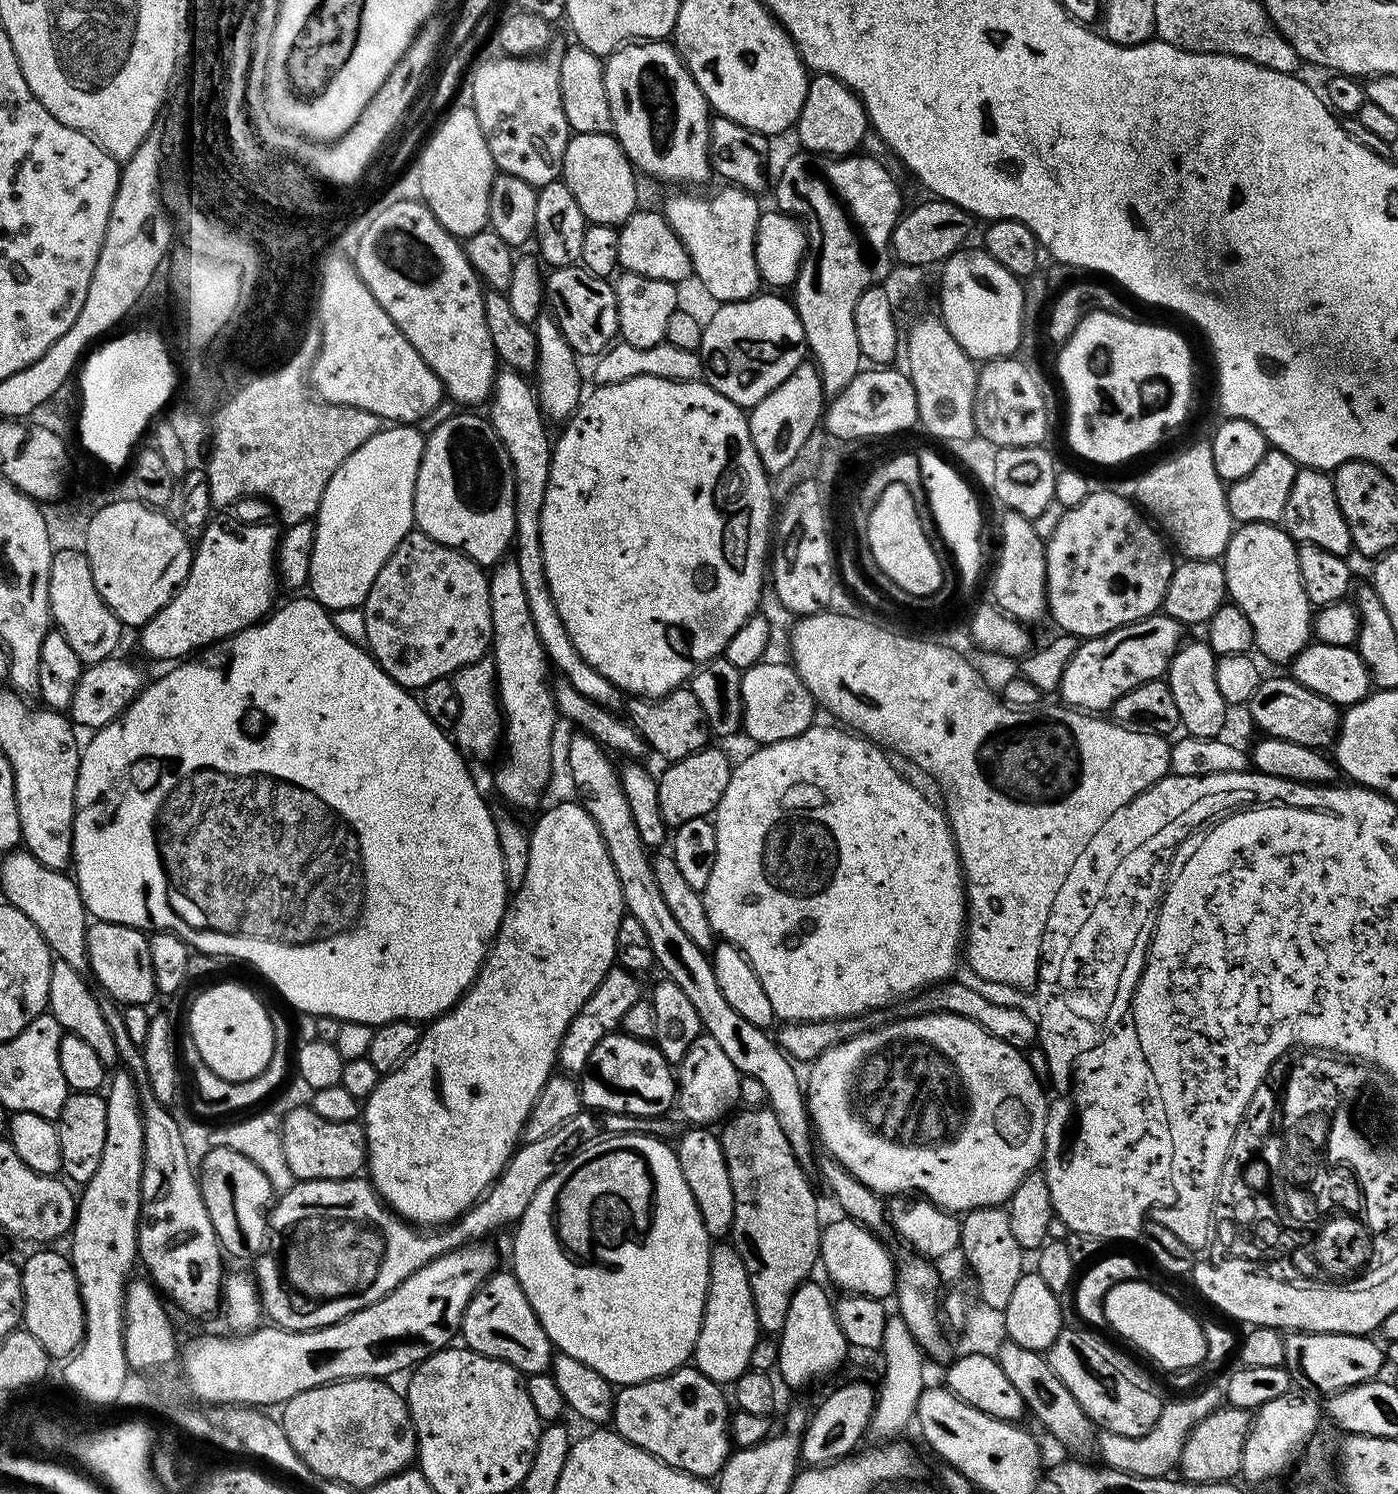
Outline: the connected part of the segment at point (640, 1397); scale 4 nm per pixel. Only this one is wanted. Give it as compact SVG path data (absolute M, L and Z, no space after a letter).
M685 1366L656 1380L623 1385L615 1393L615 1398L611 1423L614 1430L622 1438L626 1438L626 1442L646 1450L654 1458L680 1472L705 1478L719 1477L722 1466L730 1455L730 1400L725 1389L716 1381L706 1378L706 1374L702 1374L699 1368Z

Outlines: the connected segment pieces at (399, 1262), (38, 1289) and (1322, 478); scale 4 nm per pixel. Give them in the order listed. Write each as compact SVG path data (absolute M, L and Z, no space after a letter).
M581 1110L570 1118L554 1134L538 1138L538 1142L521 1143L507 1168L496 1183L460 1217L459 1220L432 1230L429 1236L423 1236L419 1227L400 1219L391 1208L380 1199L376 1189L364 1178L350 1180L301 1180L288 1192L283 1193L273 1203L268 1213L267 1252L259 1257L254 1271L254 1283L260 1294L260 1306L265 1317L268 1316L277 1328L288 1332L313 1332L340 1320L347 1320L350 1314L378 1302L390 1290L394 1290L414 1270L429 1264L447 1252L453 1252L464 1244L483 1241L491 1232L499 1228L515 1225L524 1217L526 1206L538 1194L538 1190L551 1178L559 1165L565 1164L581 1148L601 1139L602 1133L608 1136L626 1136L629 1134L660 1134L665 1121L660 1118L645 1118L630 1114L605 1112L599 1116L591 1110Z
M36 1252L22 1264L24 1291L23 1327L48 1352L49 1357L68 1358L79 1348L84 1336L84 1310L75 1271L69 1257L60 1252Z
M1300 468L1297 471L1294 486L1290 486L1290 498L1286 498L1282 527L1297 545L1322 546L1322 550L1330 550L1330 554L1342 557L1347 557L1353 551L1346 518L1342 518L1342 510L1338 510L1338 498L1334 494L1331 475L1318 472L1315 468Z

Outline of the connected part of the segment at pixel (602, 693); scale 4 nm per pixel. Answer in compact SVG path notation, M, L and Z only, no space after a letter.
M511 370L497 371L496 382L490 397L491 404L492 416L490 415L490 423L492 429L498 434L502 446L510 458L510 466L514 470L514 526L516 527L514 559L522 577L522 587L526 589L526 602L530 606L530 618L534 618L534 630L538 630L538 638L544 647L544 655L555 667L556 664L560 667L559 675L568 680L570 686L574 686L574 690L578 690L578 694L590 698L606 709L619 709L617 707L620 704L620 699L622 699L620 689L615 688L606 678L602 678L602 674L598 674L598 670L594 670L594 666L590 666L586 662L586 658L582 658L582 654L578 654L574 642L570 642L570 634L566 634L566 625L562 623L562 618L558 614L558 606L554 606L554 594L550 594L550 582L546 582L546 562L542 558L540 527L542 526L542 502L546 502L546 490L550 478L553 441L550 436L548 440L547 426L549 427L549 425L546 423L544 413L540 411L533 385L525 375L519 372Z

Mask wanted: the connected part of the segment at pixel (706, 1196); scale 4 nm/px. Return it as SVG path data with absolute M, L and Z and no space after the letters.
M692 1126L675 1145L676 1157L682 1166L682 1178L694 1194L698 1214L706 1226L709 1237L724 1238L731 1233L734 1222L734 1186L730 1186L730 1170L726 1170L726 1158L720 1149L720 1138L715 1131L704 1126Z

